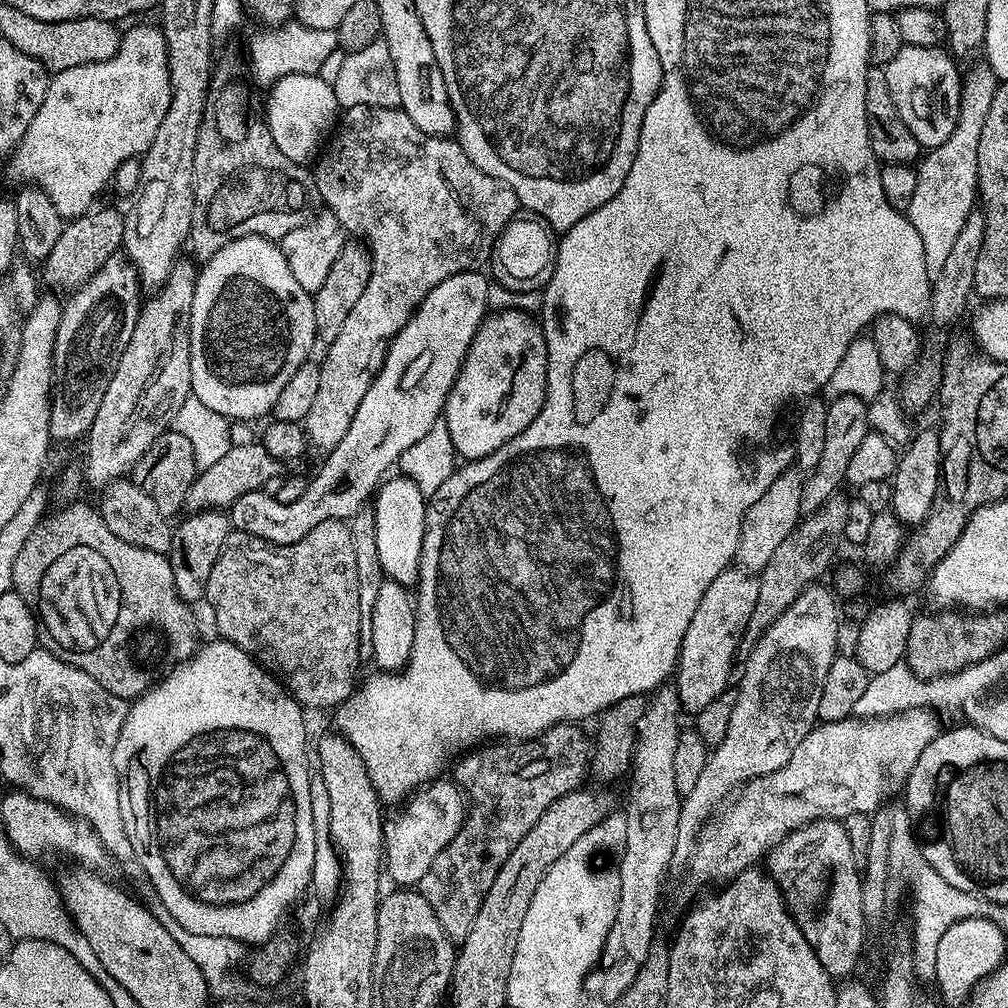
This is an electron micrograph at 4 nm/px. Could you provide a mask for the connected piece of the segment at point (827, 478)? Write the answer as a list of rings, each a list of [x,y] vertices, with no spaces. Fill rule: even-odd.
[[[847,394],[846,397],[827,401],[826,414],[826,444],[823,447],[822,458],[818,466],[807,473],[802,490],[801,513],[807,514],[818,510],[831,496],[841,491],[840,484],[846,481],[846,466],[850,466],[850,458],[854,450],[858,450],[862,438],[866,438],[870,427],[868,424],[868,404],[862,398]]]

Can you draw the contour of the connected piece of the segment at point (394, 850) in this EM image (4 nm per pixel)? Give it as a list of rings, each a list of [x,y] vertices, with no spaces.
[[[432,782],[407,797],[396,817],[384,826],[384,863],[386,876],[396,886],[416,886],[420,879],[434,866],[434,858],[450,846],[450,842],[464,825],[466,797],[455,783]]]

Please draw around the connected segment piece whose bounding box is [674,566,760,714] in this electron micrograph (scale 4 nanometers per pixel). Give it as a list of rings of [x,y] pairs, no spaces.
[[[739,566],[725,568],[710,586],[706,586],[706,594],[702,594],[702,602],[698,602],[698,610],[694,610],[690,626],[686,626],[686,638],[682,638],[680,659],[674,673],[676,696],[685,713],[706,710],[706,706],[729,691],[732,659],[736,651],[741,651],[744,631],[750,622],[750,614],[754,614],[759,589],[759,579]]]

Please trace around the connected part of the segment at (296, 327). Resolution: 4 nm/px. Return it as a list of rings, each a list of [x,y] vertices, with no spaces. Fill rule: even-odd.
[[[243,236],[222,246],[210,259],[203,261],[196,273],[192,309],[186,325],[189,334],[191,395],[229,422],[239,416],[256,420],[273,411],[278,394],[309,359],[312,343],[317,343],[314,326],[313,293],[302,290],[282,254],[279,243],[264,236]]]

